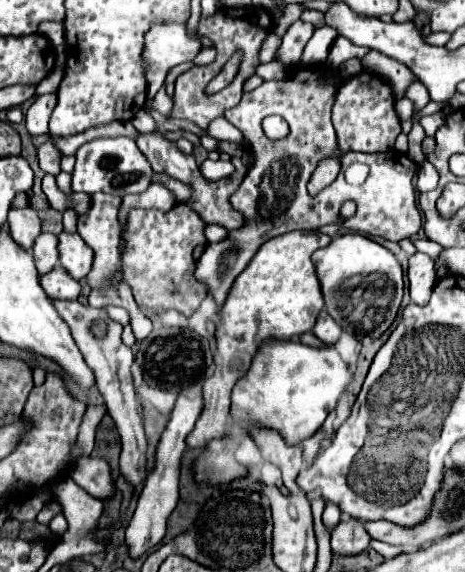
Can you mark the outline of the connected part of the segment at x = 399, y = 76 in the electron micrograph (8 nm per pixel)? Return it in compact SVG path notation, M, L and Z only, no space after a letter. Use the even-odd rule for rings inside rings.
M370 50L366 54L366 58L362 60L362 64L366 70L382 74L384 80L388 80L388 84L392 84L392 90L396 92L398 100L406 94L408 86L416 80L416 76L410 72L410 68L406 68L404 64L400 64L400 62L388 58L376 50Z

